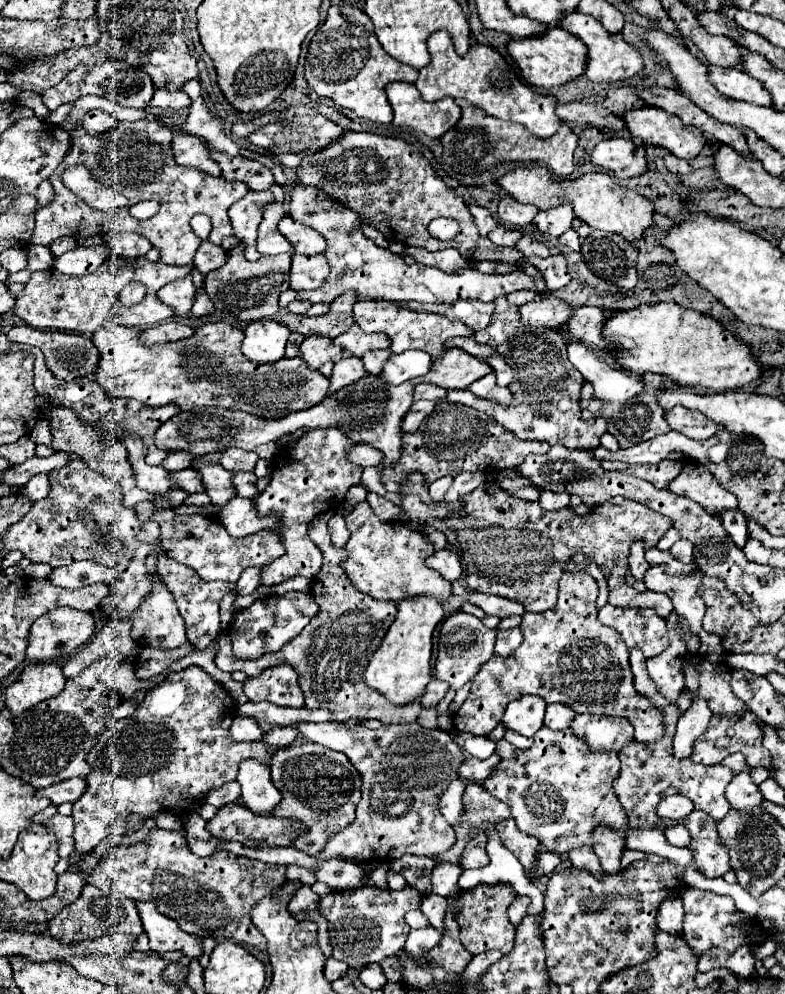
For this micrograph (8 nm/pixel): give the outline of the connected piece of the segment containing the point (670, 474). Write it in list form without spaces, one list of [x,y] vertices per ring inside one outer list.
[[[665,459],[657,465],[627,465],[623,461],[603,461],[601,465],[603,469],[609,469],[609,471],[623,471],[639,479],[647,479],[657,489],[667,487],[685,469],[685,461],[671,461],[671,459]]]

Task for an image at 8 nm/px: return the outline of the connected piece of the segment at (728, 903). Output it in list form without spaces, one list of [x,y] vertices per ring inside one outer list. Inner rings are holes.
[[[687,887],[681,893],[683,907],[685,907],[685,919],[683,919],[683,939],[691,945],[691,949],[701,955],[709,947],[721,947],[729,953],[733,953],[739,945],[753,945],[757,947],[767,939],[767,931],[755,921],[753,917],[739,913],[735,909],[735,903],[729,897],[719,897],[711,891],[701,891],[701,889],[691,889]]]

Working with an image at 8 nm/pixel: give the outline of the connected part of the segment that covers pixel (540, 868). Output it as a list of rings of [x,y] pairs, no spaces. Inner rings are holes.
[[[539,853],[535,861],[535,873],[537,875],[549,875],[555,871],[555,867],[561,863],[561,857],[555,853]]]

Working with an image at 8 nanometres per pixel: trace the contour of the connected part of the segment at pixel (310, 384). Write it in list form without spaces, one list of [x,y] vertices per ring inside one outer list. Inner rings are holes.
[[[207,323],[189,339],[151,347],[139,345],[140,334],[141,329],[103,325],[90,335],[99,349],[95,381],[113,397],[137,399],[153,407],[175,401],[183,411],[199,405],[221,405],[277,419],[321,403],[329,389],[329,379],[319,371],[307,369],[299,357],[283,357],[271,365],[243,363],[243,331],[229,323]],[[239,399],[245,401],[245,405],[239,405]]]

